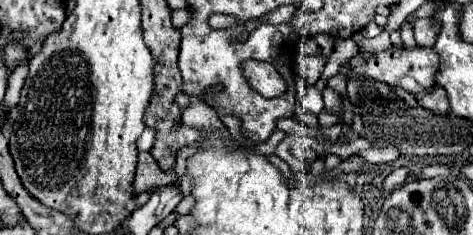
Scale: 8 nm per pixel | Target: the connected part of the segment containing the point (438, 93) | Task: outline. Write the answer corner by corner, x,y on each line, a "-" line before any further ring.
438,84
428,90
428,92
422,92
420,96
416,96
416,102
422,106
422,108
428,108
432,112
438,112
438,114
446,114
450,110
450,104
448,104
448,96
444,92
444,88
440,88

